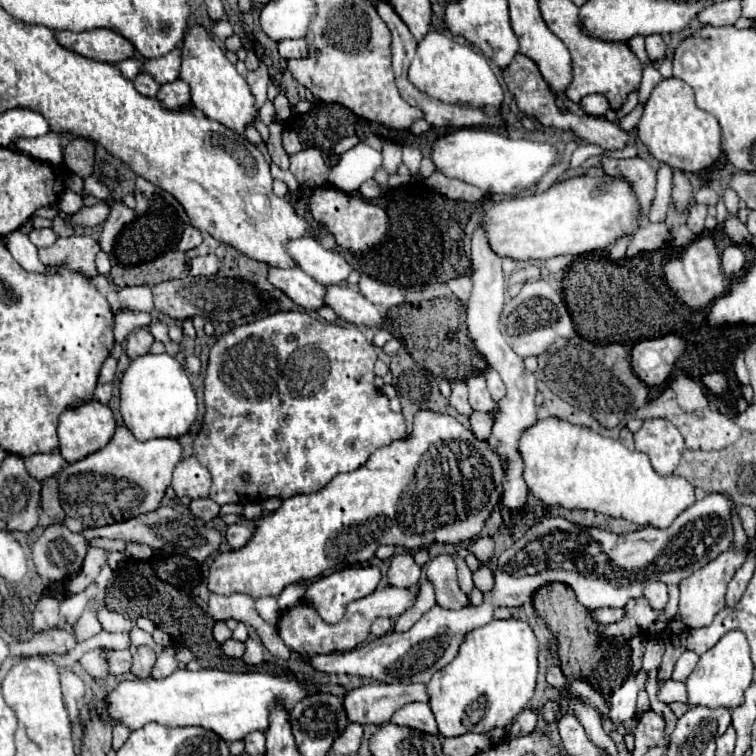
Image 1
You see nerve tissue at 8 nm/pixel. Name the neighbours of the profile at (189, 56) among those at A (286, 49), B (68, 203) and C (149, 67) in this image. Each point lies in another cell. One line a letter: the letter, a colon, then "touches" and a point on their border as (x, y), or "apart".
A: apart
B: apart
C: touches (180, 64)

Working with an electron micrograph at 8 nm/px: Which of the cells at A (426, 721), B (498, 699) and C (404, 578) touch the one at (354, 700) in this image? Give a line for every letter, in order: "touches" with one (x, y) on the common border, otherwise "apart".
A: touches (405, 704)
B: touches (427, 693)
C: apart

